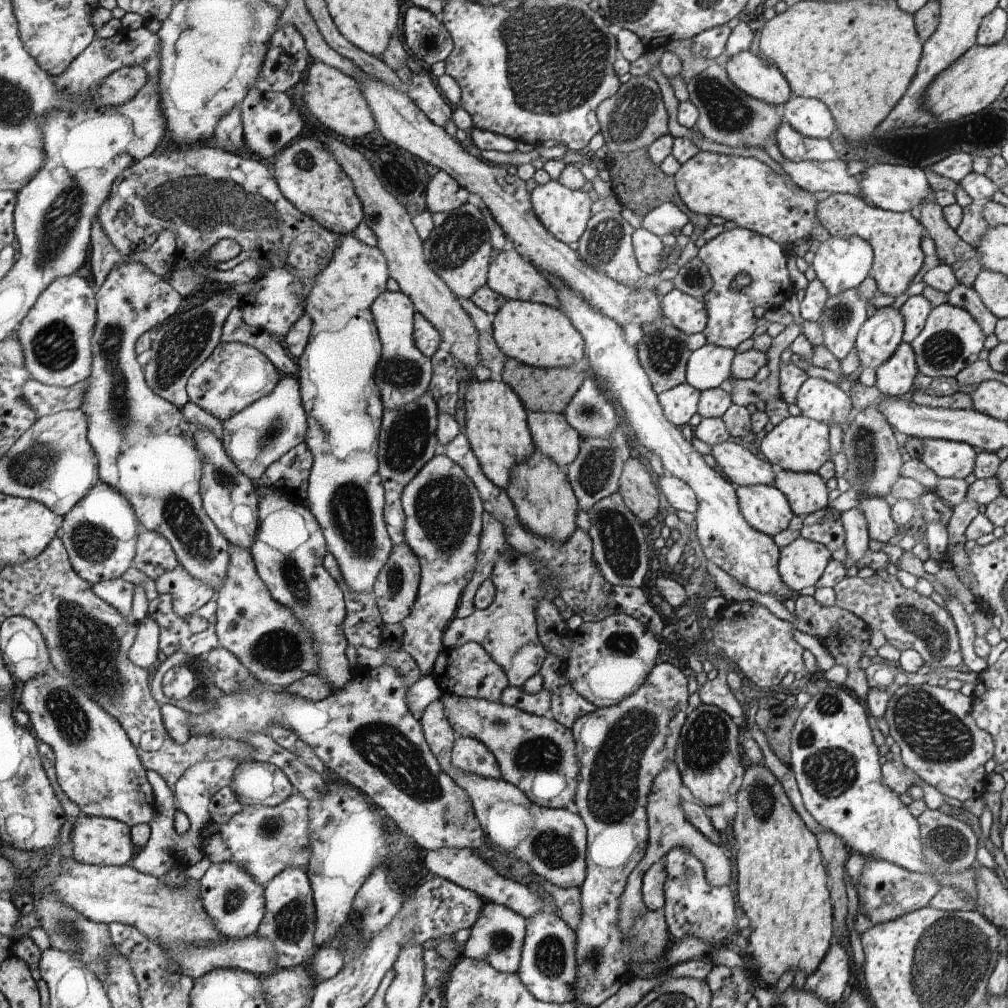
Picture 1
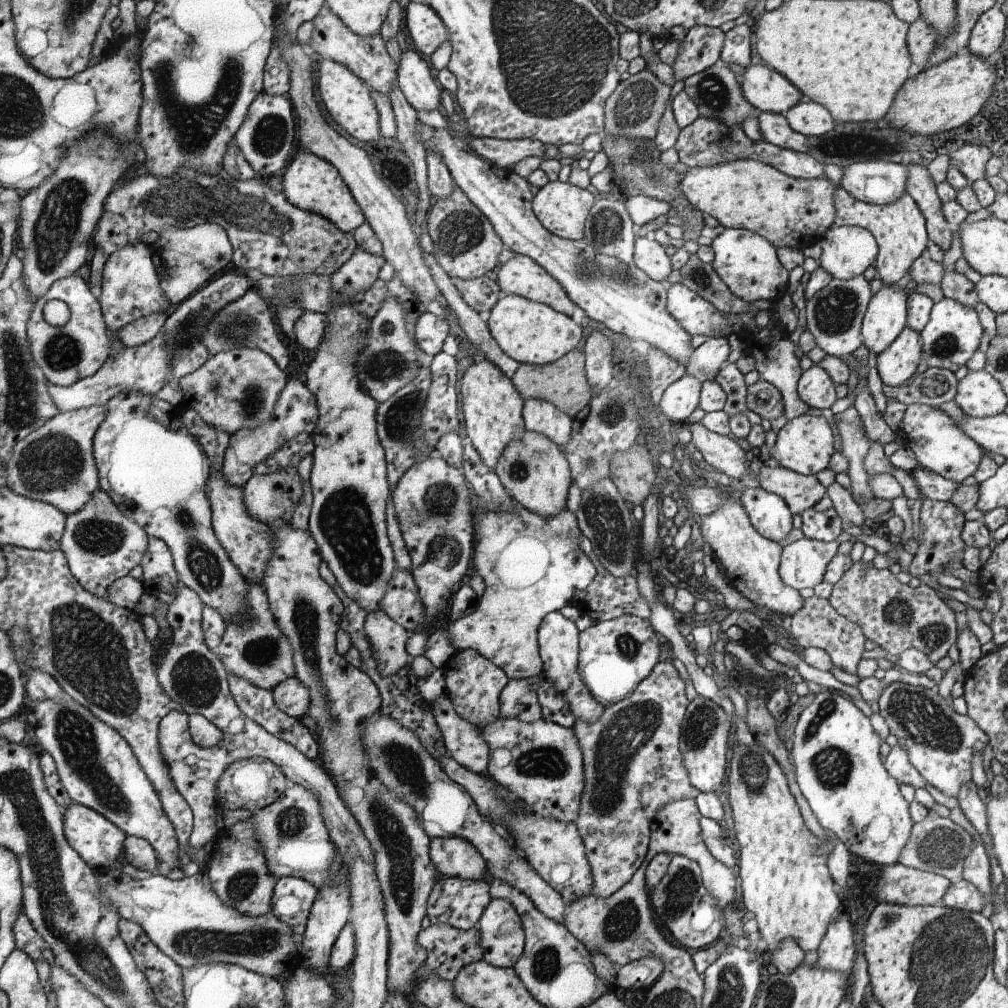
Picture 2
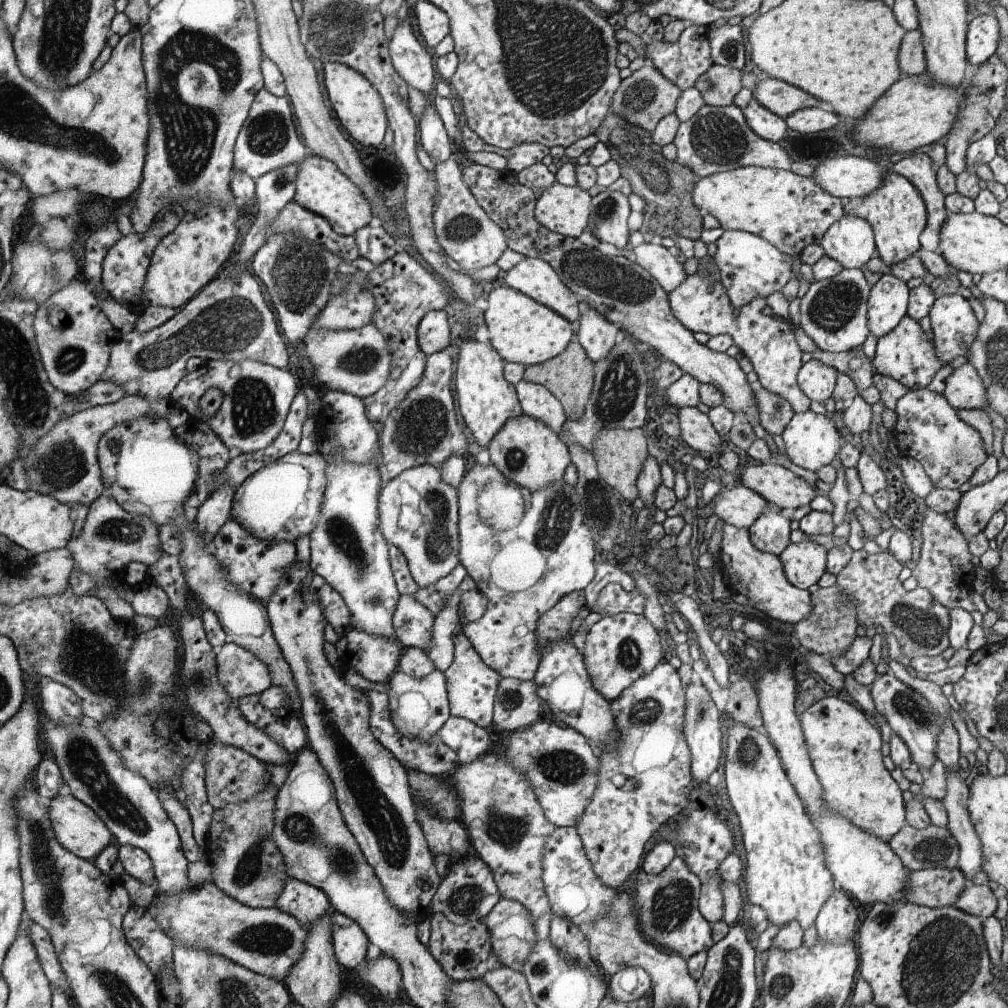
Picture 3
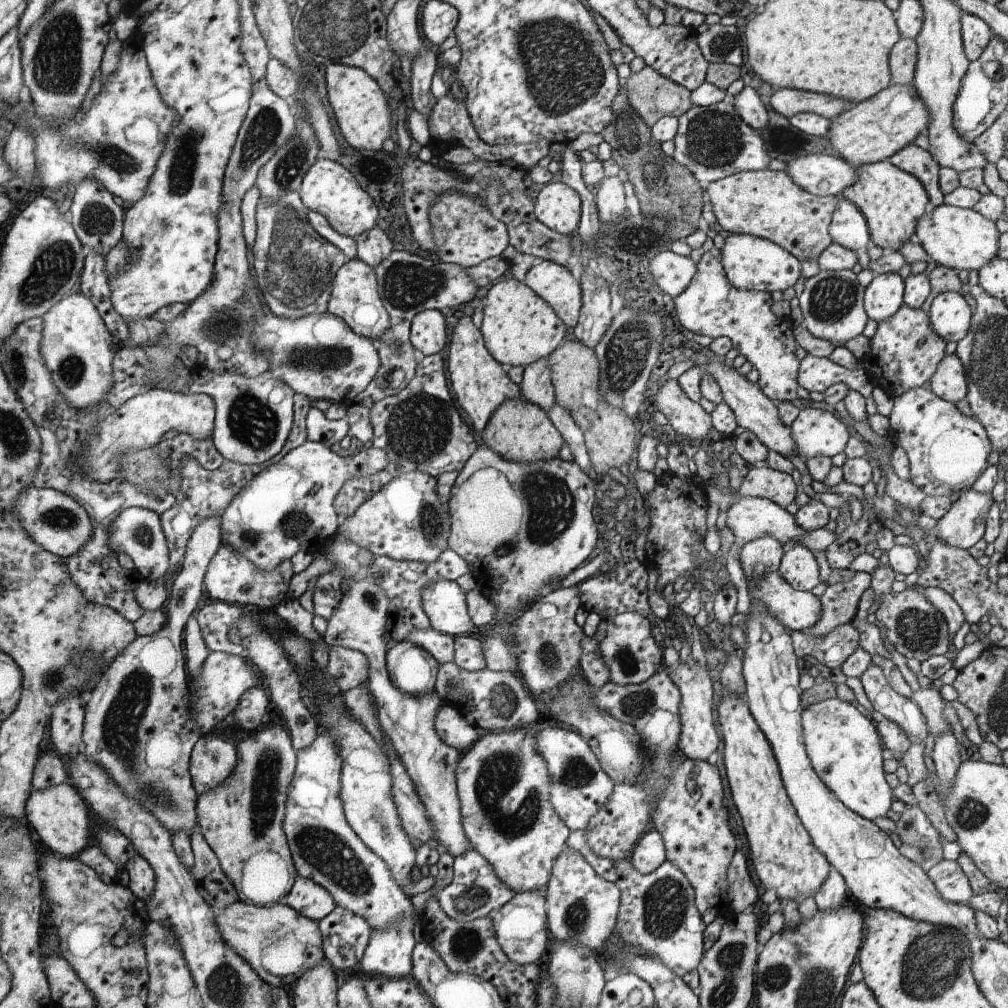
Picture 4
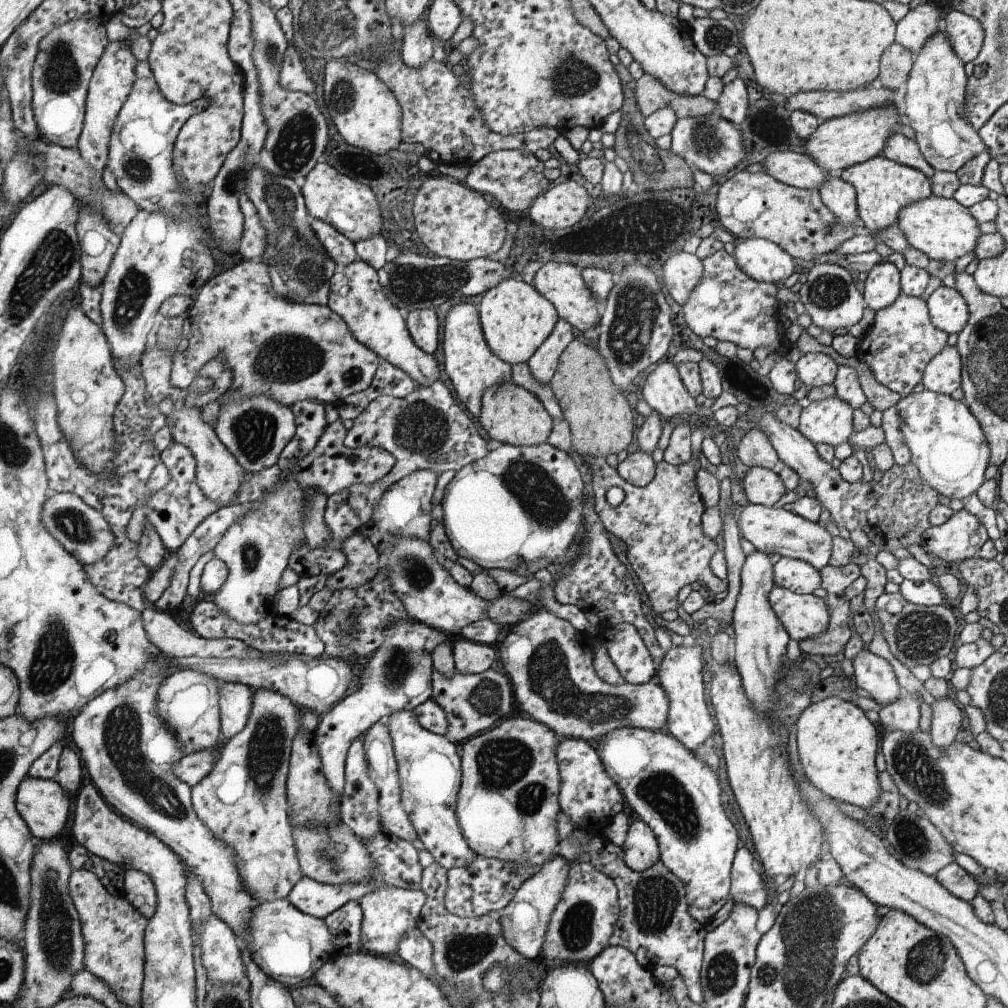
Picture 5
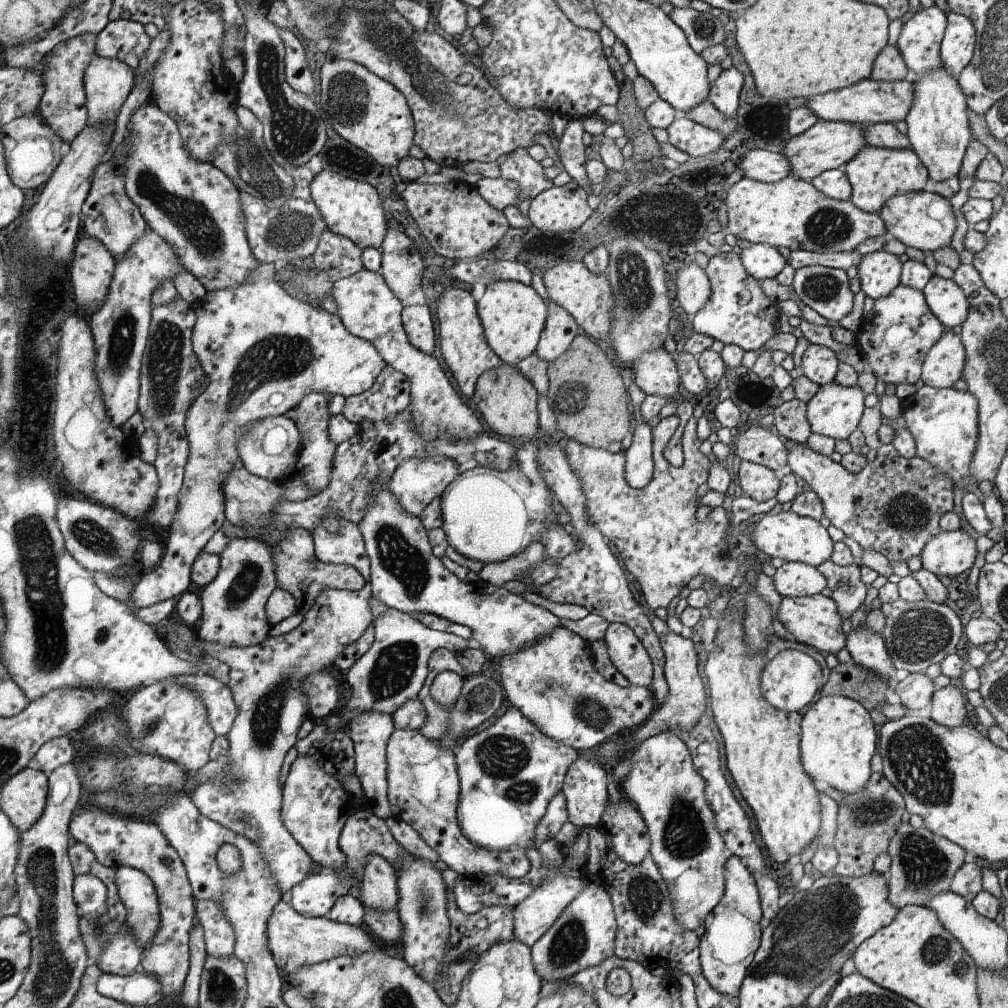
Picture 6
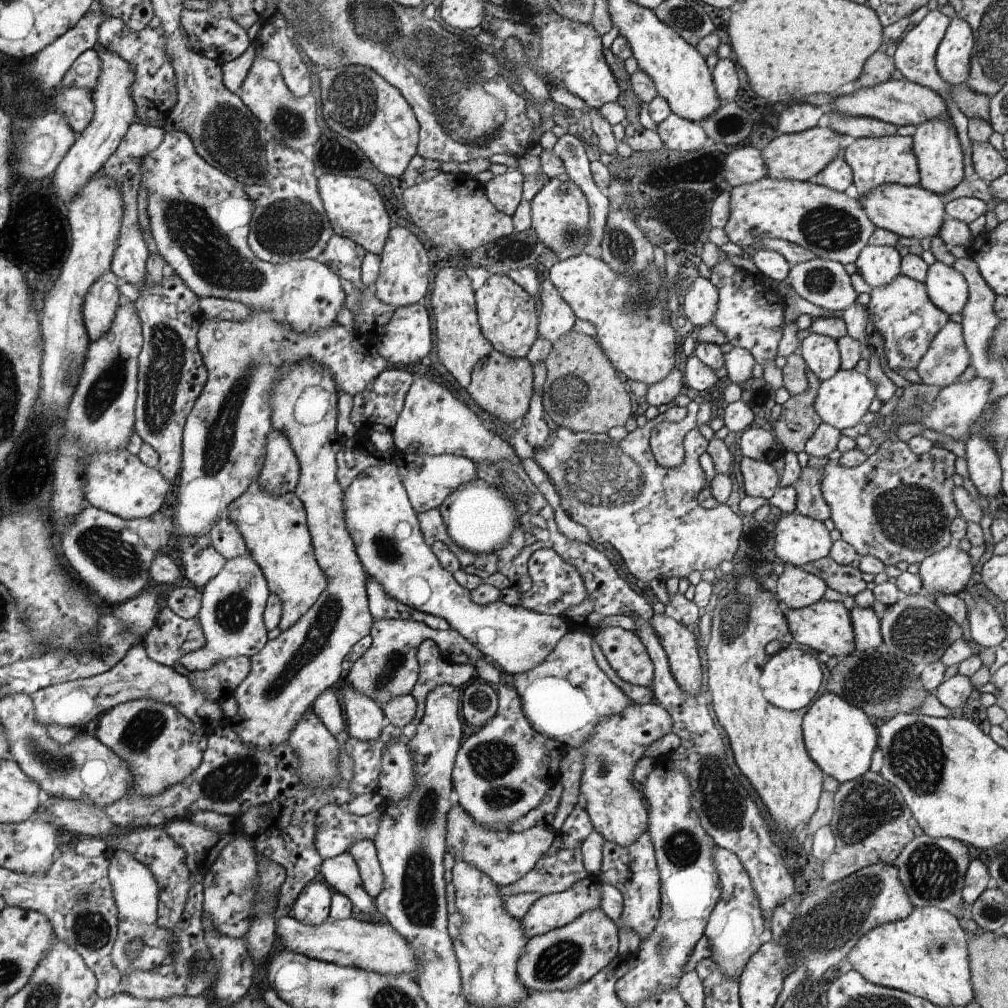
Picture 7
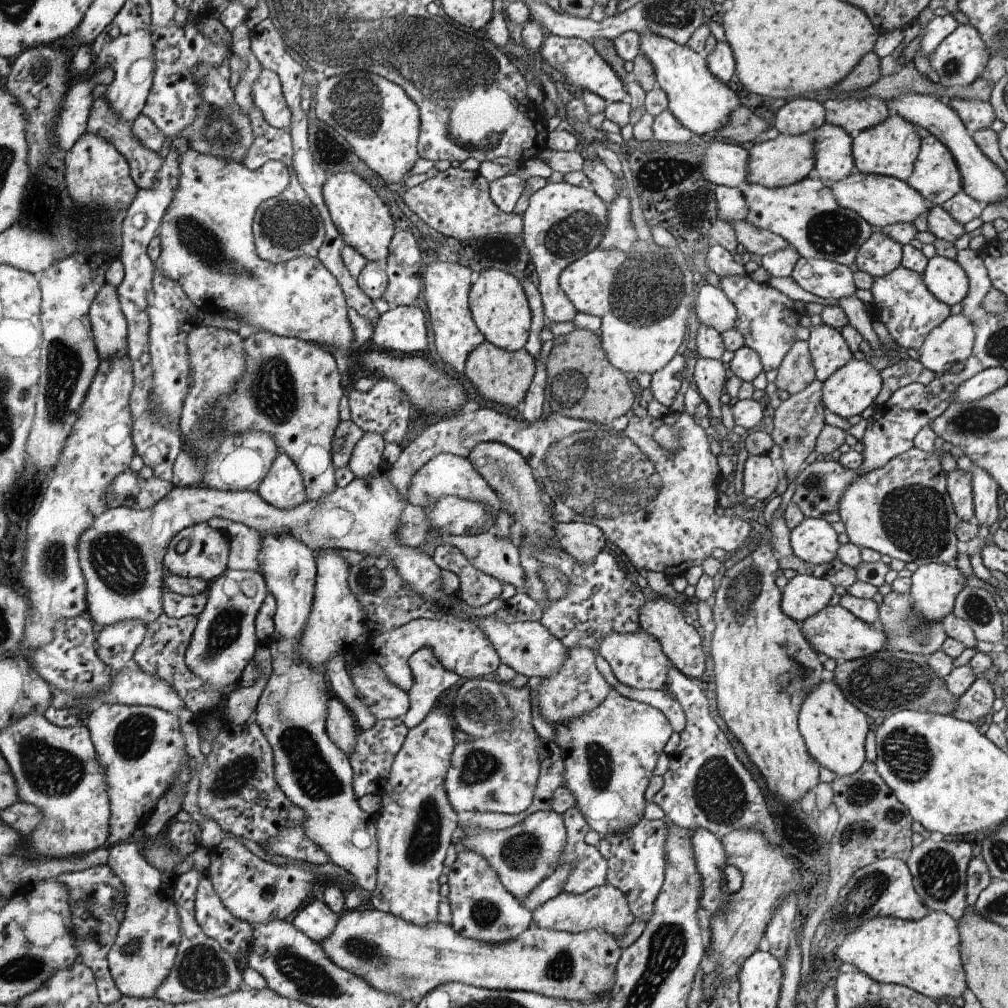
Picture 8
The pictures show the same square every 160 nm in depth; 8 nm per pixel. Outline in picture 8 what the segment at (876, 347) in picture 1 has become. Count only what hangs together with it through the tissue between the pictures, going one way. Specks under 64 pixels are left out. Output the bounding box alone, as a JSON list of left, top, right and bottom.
[855,228,903,278]

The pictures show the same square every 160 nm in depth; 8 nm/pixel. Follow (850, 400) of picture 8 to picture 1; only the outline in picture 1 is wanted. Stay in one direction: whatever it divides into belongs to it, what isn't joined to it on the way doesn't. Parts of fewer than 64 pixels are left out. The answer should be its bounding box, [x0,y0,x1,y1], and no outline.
[760,415,831,473]

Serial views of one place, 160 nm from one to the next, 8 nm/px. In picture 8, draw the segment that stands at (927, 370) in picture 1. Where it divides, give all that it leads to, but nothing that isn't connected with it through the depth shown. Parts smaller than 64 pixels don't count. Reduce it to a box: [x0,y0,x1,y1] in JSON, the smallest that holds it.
[923,255,969,305]

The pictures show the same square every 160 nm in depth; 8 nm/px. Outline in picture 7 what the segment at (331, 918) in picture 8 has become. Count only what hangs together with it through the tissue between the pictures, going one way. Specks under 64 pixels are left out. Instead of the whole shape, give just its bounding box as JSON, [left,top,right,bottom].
[288,878,332,926]

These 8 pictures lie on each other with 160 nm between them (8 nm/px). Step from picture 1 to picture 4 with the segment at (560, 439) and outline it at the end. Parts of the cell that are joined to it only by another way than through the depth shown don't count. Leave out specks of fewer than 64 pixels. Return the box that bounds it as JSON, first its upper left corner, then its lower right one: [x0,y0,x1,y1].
[519,357,556,412]

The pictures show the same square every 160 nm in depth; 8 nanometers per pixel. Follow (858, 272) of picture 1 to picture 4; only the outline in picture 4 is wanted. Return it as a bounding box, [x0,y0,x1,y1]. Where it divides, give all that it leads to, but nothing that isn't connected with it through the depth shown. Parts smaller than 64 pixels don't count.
[828,193,872,269]

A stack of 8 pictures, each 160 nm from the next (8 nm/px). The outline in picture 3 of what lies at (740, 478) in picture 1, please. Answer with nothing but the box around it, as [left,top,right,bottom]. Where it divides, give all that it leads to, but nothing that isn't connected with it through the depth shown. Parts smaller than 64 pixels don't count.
[674,407,726,455]

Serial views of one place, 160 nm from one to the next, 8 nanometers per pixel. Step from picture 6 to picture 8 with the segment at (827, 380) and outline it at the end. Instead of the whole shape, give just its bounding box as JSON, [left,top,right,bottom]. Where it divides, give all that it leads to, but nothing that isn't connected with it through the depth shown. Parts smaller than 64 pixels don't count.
[807,323,852,382]

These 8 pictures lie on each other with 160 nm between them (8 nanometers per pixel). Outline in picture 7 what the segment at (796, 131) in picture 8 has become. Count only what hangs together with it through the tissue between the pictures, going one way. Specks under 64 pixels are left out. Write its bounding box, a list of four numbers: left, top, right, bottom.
[777,102,825,134]

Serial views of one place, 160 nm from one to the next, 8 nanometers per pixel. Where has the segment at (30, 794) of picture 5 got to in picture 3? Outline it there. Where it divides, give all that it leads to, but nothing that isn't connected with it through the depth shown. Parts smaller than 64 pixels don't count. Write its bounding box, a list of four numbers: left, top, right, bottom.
[50,786,112,862]

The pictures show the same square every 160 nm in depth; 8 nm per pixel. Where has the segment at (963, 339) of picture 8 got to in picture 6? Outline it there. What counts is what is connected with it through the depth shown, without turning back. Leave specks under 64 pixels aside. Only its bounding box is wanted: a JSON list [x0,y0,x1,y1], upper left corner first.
[921,329,965,389]

